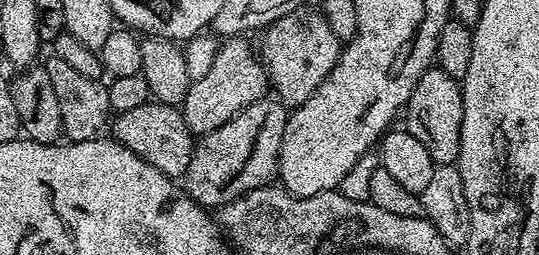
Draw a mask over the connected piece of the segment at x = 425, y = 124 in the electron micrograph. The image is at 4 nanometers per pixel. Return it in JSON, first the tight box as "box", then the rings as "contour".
{"box":[403,65,463,165],"contour":[[[433,65],[430,66],[430,71],[422,73],[418,79],[415,79],[413,83],[413,91],[409,95],[409,101],[403,108],[403,119],[405,115],[405,123],[403,123],[404,130],[409,131],[412,135],[418,139],[418,141],[427,148],[427,153],[431,153],[434,164],[437,165],[453,165],[456,164],[457,158],[459,157],[459,145],[461,144],[461,130],[463,129],[463,97],[461,96],[461,83],[456,79],[452,79],[446,71],[441,70],[440,67]]]}

